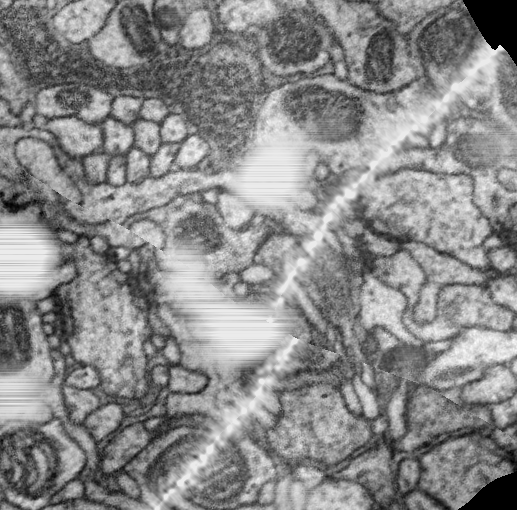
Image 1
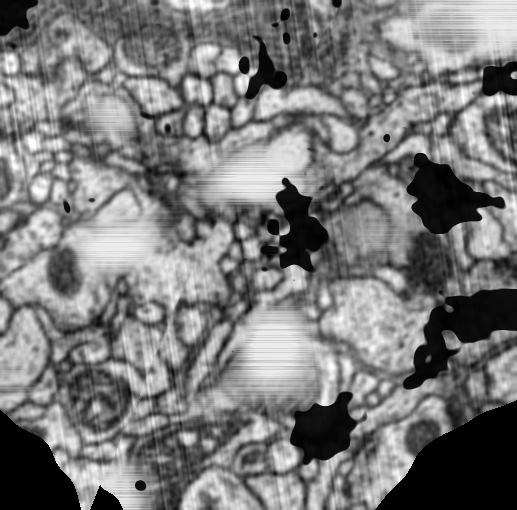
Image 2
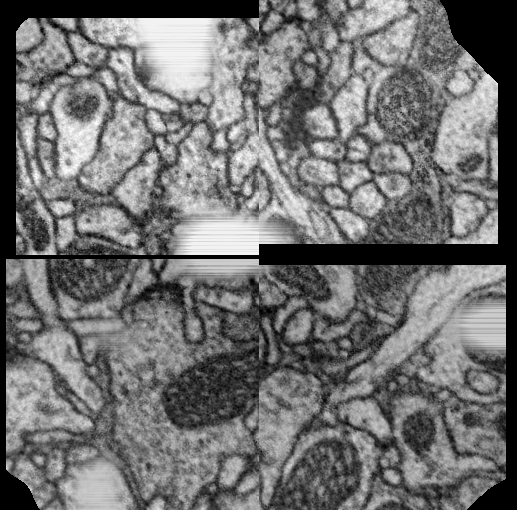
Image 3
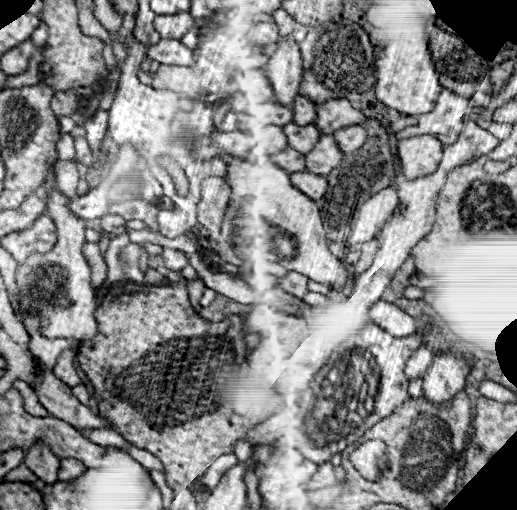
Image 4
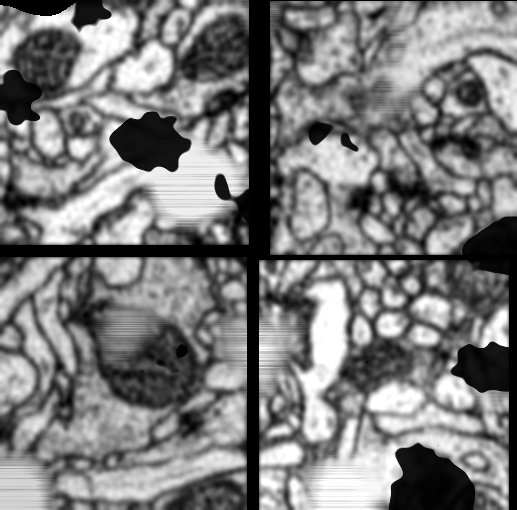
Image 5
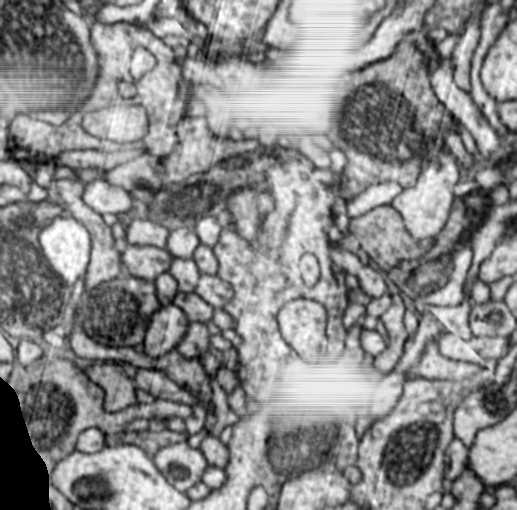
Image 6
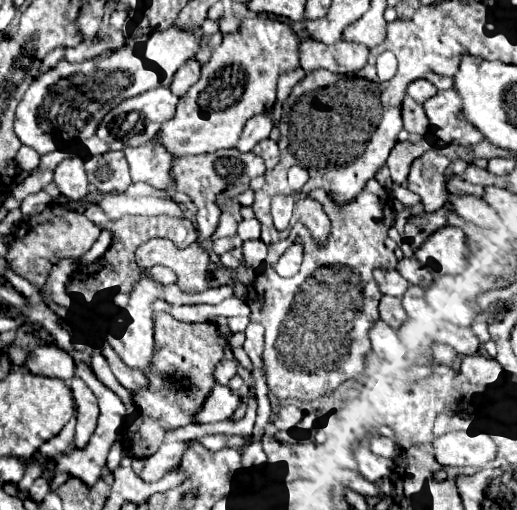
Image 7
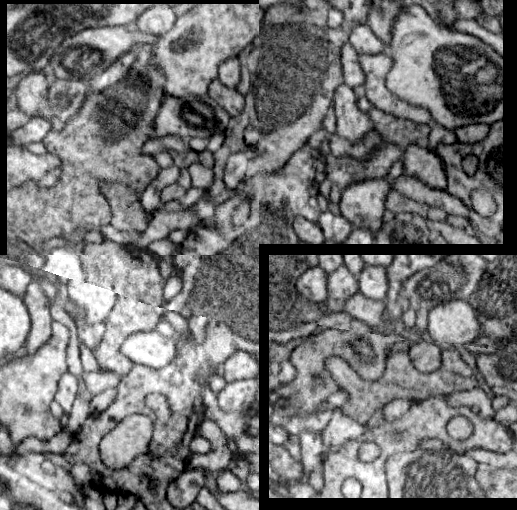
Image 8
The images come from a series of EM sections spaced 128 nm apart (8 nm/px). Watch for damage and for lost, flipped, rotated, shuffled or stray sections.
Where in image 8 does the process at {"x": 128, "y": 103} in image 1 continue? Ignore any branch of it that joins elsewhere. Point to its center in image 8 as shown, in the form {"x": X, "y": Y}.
{"x": 373, "y": 281}

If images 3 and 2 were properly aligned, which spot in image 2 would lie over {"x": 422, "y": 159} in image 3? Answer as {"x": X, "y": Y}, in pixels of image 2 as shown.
{"x": 207, "y": 30}

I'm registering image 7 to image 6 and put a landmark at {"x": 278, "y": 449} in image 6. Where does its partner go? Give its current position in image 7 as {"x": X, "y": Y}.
{"x": 358, "y": 115}

